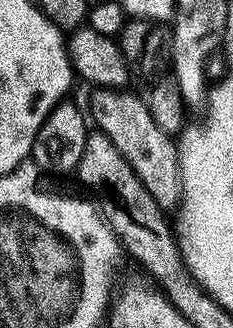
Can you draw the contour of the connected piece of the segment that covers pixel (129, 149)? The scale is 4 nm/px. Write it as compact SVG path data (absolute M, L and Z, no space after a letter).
M97 88L91 94L93 95L92 112L90 108L91 123L99 131L104 132L106 138L110 138L110 142L114 142L114 146L118 146L118 152L122 154L122 158L126 158L126 162L130 162L130 170L134 170L134 174L138 174L142 186L146 186L150 198L154 198L154 202L158 202L160 208L165 210L179 209L180 199L184 197L184 183L180 169L180 149L177 141L168 136L166 130L162 130L162 126L158 126L158 122L154 122L154 118L150 115L148 109L147 99L143 95L135 96L132 90L123 88Z

